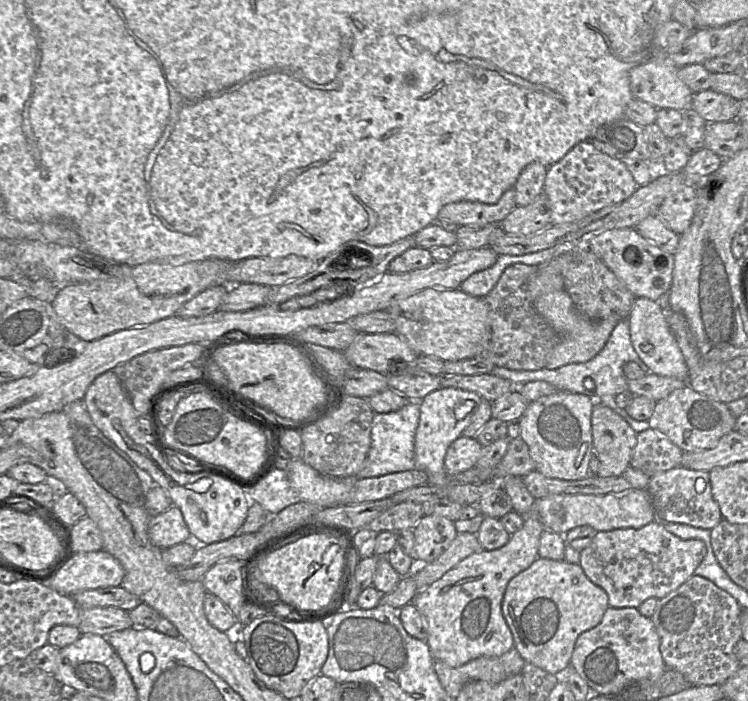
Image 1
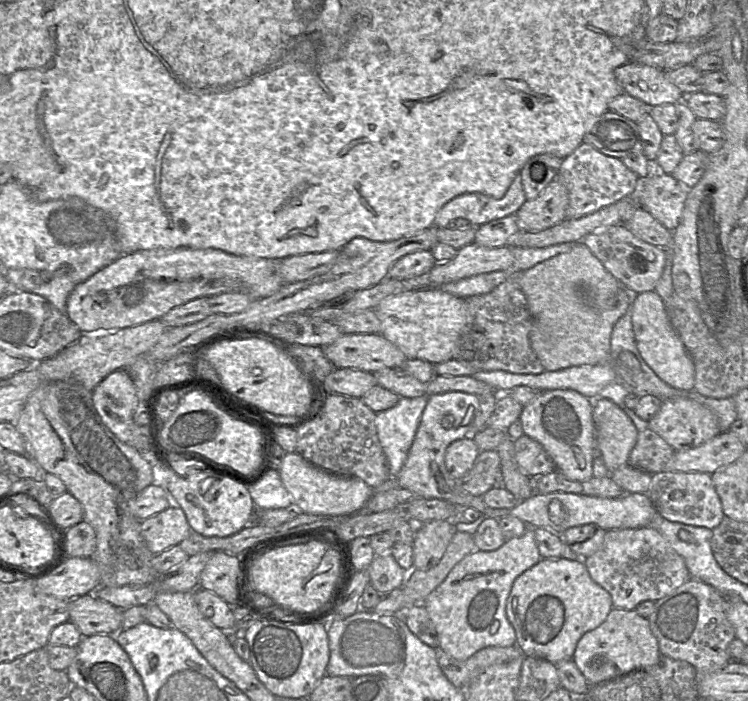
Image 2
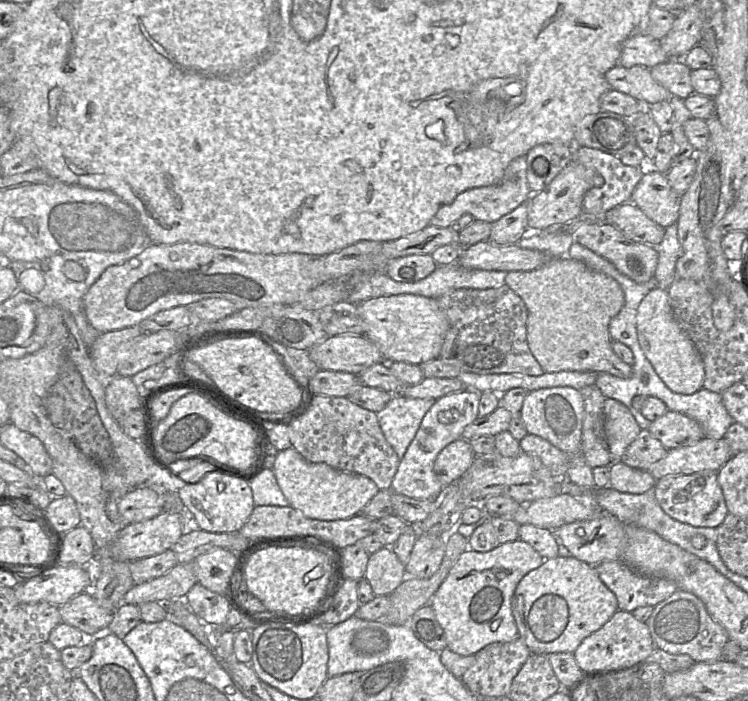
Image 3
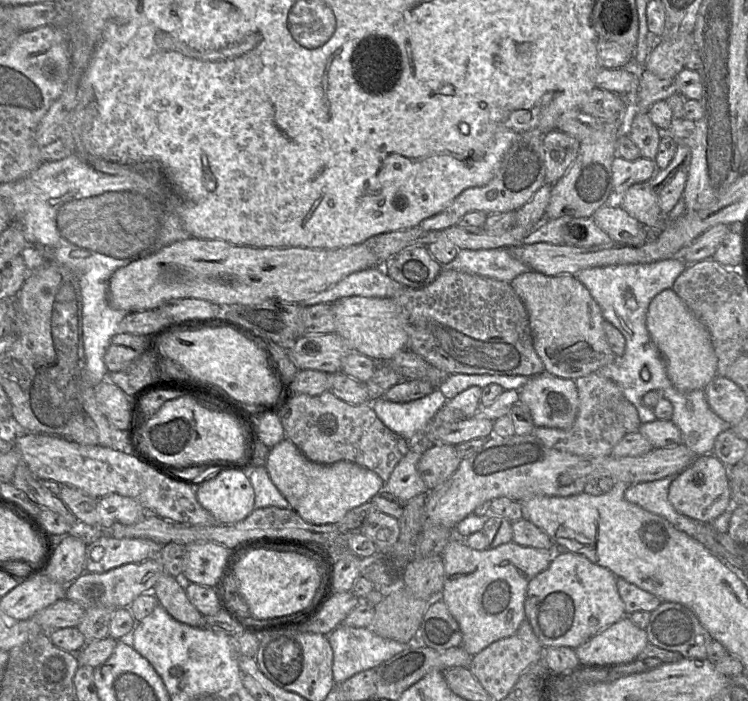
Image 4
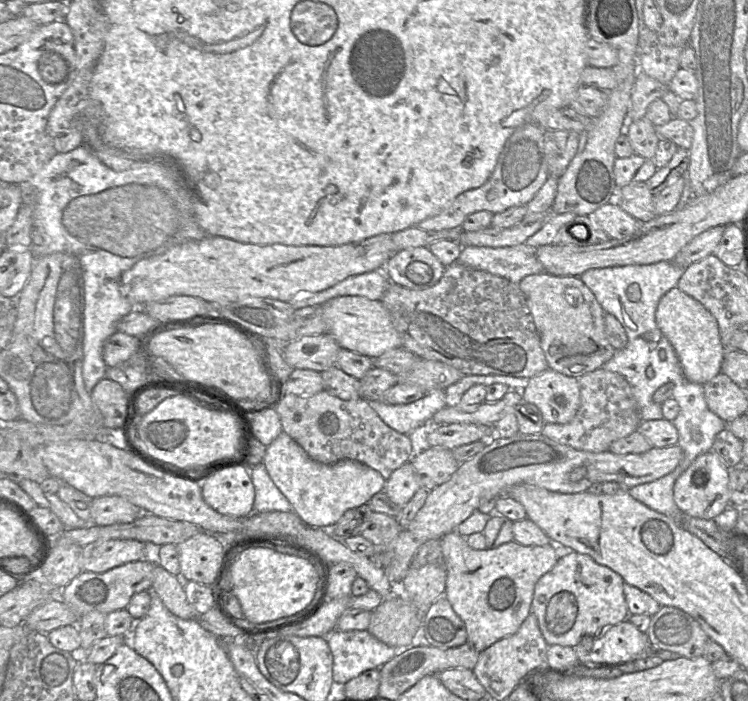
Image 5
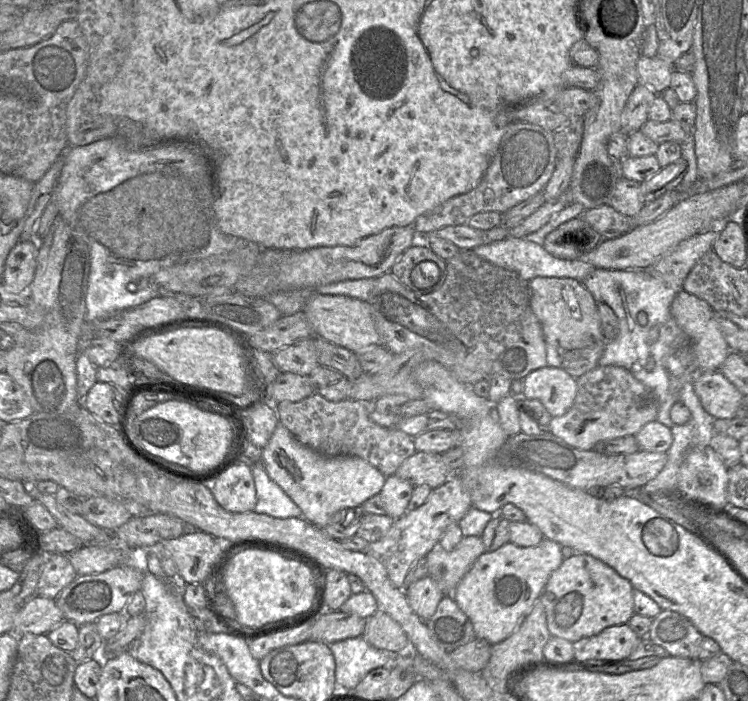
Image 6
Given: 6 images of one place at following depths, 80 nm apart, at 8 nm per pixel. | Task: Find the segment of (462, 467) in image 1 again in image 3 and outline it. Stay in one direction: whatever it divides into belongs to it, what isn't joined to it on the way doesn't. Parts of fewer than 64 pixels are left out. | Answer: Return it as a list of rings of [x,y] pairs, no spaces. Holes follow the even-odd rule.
[[[459,438],[436,457],[434,472],[444,487],[460,478],[473,463],[476,454],[468,440]]]

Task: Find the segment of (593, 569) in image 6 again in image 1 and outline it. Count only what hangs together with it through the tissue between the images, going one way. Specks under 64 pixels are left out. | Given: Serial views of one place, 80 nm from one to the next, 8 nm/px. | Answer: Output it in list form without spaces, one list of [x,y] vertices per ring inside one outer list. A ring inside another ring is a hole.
[[[538,557],[527,569],[514,576],[507,584],[502,600],[502,613],[510,628],[514,640],[514,647],[517,649],[522,658],[529,663],[532,663],[550,673],[563,675],[571,665],[571,658],[574,651],[576,641],[580,634],[596,627],[609,607],[609,597],[607,592],[593,583],[585,574],[580,564],[569,563],[565,559],[553,560],[548,558]]]

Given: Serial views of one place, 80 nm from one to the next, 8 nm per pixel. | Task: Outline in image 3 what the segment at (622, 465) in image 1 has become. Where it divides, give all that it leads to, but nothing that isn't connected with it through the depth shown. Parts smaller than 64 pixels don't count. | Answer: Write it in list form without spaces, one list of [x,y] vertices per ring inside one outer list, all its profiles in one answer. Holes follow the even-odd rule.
[[[605,399],[603,413],[609,453],[613,461],[619,461],[641,428],[629,408],[615,399]]]

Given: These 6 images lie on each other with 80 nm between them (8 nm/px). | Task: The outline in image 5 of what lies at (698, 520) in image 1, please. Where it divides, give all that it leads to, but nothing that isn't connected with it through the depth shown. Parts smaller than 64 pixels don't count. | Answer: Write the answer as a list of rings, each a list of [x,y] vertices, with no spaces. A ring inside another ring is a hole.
[[[712,450],[697,456],[674,483],[673,498],[680,511],[685,515],[706,520],[713,520],[721,514],[729,505],[732,505],[729,471],[730,468]]]

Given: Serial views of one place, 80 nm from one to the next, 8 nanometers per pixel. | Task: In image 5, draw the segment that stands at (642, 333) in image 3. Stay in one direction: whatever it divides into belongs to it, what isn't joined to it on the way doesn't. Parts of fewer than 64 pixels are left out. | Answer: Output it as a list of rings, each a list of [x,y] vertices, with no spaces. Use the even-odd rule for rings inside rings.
[[[674,287],[660,298],[655,321],[672,345],[688,381],[704,385],[721,372],[725,348],[721,342],[719,327],[713,315],[699,301]]]

